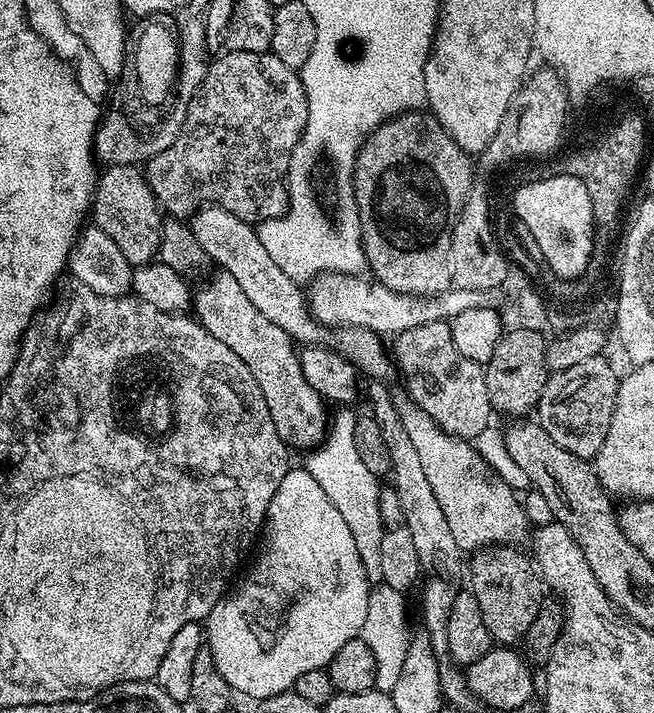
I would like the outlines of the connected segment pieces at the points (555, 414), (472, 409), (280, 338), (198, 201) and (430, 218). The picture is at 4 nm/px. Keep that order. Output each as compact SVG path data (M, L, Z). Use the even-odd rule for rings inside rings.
M603 355L596 356L571 366L570 369L553 371L534 409L535 419L542 426L542 430L546 430L546 434L550 434L550 438L554 438L554 442L558 442L562 450L570 450L570 454L589 462L595 461L602 450L602 444L606 442L606 432L610 430L610 420L614 418L616 395L620 389L618 375L616 376L615 370L605 360Z
M449 321L430 322L426 326L414 326L414 330L398 332L394 343L396 345L391 345L390 352L398 376L400 372L404 379L403 391L419 408L426 410L442 430L469 442L487 430L494 409L486 390L485 365L466 358L466 354L458 354Z
M222 270L215 274L214 278L204 283L202 288L200 290L198 288L193 295L192 308L195 317L208 333L213 334L218 342L225 343L249 367L250 374L253 375L259 389L262 390L263 398L266 399L274 428L278 430L279 436L285 443L294 448L296 446L306 448L305 450L315 449L325 440L329 430L330 412L326 410L328 406L324 398L310 386L310 382L306 381L295 343L284 330L275 326L270 318L265 317L259 309L255 309L250 298L243 293L242 286L228 272Z
M271 50L267 52L230 52L225 51L217 55L208 65L208 73L202 82L202 86L192 95L192 101L183 109L182 130L168 149L162 150L146 164L146 175L148 185L156 203L161 209L166 210L167 215L172 218L191 217L193 211L201 206L215 206L222 210L230 210L238 218L249 222L263 222L273 220L284 215L288 210L288 163L292 157L294 146L300 144L300 139L304 137L304 127L308 125L308 103L306 102L306 90L300 81L300 74L297 69L286 66L282 58L278 58Z
M413 110L402 112L398 116L393 116L391 120L368 133L364 137L364 144L360 148L360 153L356 159L356 165L352 167L352 187L351 199L356 205L356 213L360 216L360 242L364 246L364 258L367 267L372 268L371 275L379 283L385 284L390 290L395 292L410 292L413 296L435 296L437 292L447 292L452 287L452 275L450 274L450 238L452 228L456 225L456 219L460 217L460 211L464 209L464 202L468 195L474 190L472 184L472 164L469 153L462 151L446 134L446 130L437 122L436 117L424 110Z

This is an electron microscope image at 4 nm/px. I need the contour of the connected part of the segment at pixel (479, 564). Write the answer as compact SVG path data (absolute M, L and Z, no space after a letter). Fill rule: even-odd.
M489 546L477 551L470 560L470 591L478 598L486 630L490 630L493 641L500 646L524 640L526 630L538 618L540 603L546 599L546 588L535 563L520 550L516 546Z

